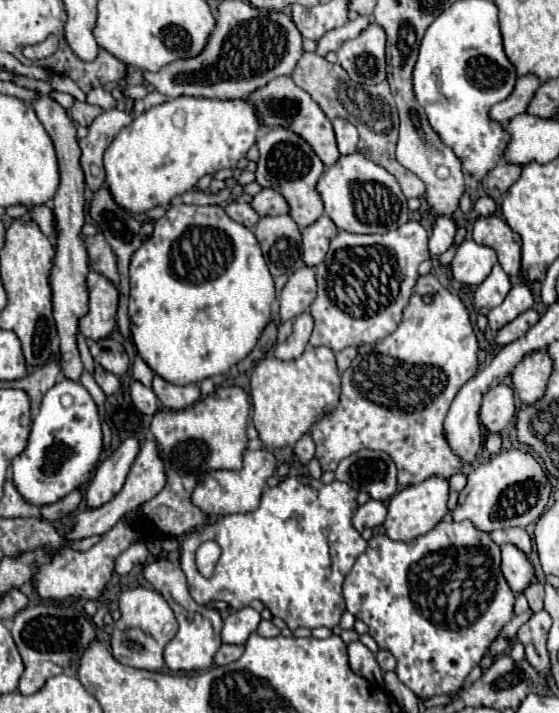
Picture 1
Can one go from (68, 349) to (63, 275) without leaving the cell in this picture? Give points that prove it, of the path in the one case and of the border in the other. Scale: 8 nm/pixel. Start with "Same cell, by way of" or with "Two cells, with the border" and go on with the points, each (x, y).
Same cell, by way of (64, 312)

